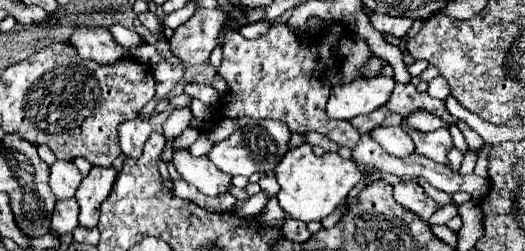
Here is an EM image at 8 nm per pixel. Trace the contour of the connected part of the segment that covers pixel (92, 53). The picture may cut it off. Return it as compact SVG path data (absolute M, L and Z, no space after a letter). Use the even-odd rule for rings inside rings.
M75 27L71 45L83 59L93 59L101 65L113 65L113 61L125 61L125 57L133 59L133 55L121 47L105 27Z

